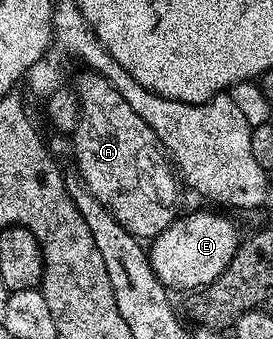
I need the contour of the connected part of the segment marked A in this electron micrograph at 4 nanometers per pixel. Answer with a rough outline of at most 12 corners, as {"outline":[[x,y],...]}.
{"outline":[[82,70],[77,179],[134,236],[180,215],[152,126]]}

